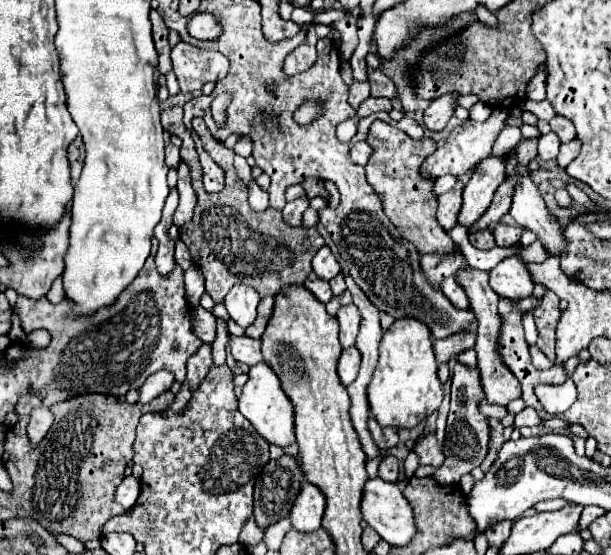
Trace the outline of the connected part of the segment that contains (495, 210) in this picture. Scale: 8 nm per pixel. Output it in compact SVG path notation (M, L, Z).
M505 180L505 182L497 188L491 206L485 210L485 214L483 214L475 224L471 224L471 226L467 228L469 234L471 234L471 232L477 232L477 230L489 228L493 222L499 222L499 218L501 218L505 212L509 212L509 206L511 206L511 190L513 190L513 186L515 186L515 180Z

